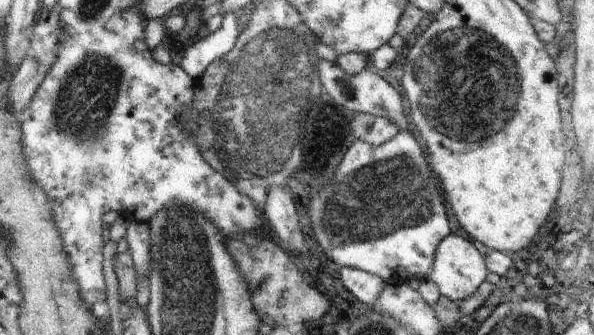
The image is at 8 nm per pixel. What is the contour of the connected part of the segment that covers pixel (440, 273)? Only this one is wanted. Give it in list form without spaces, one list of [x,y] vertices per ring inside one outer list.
[[[450,234],[440,240],[435,251],[433,272],[429,279],[438,285],[442,296],[449,297],[452,301],[465,300],[485,282],[489,269],[485,259],[478,249],[468,240],[461,236]]]

